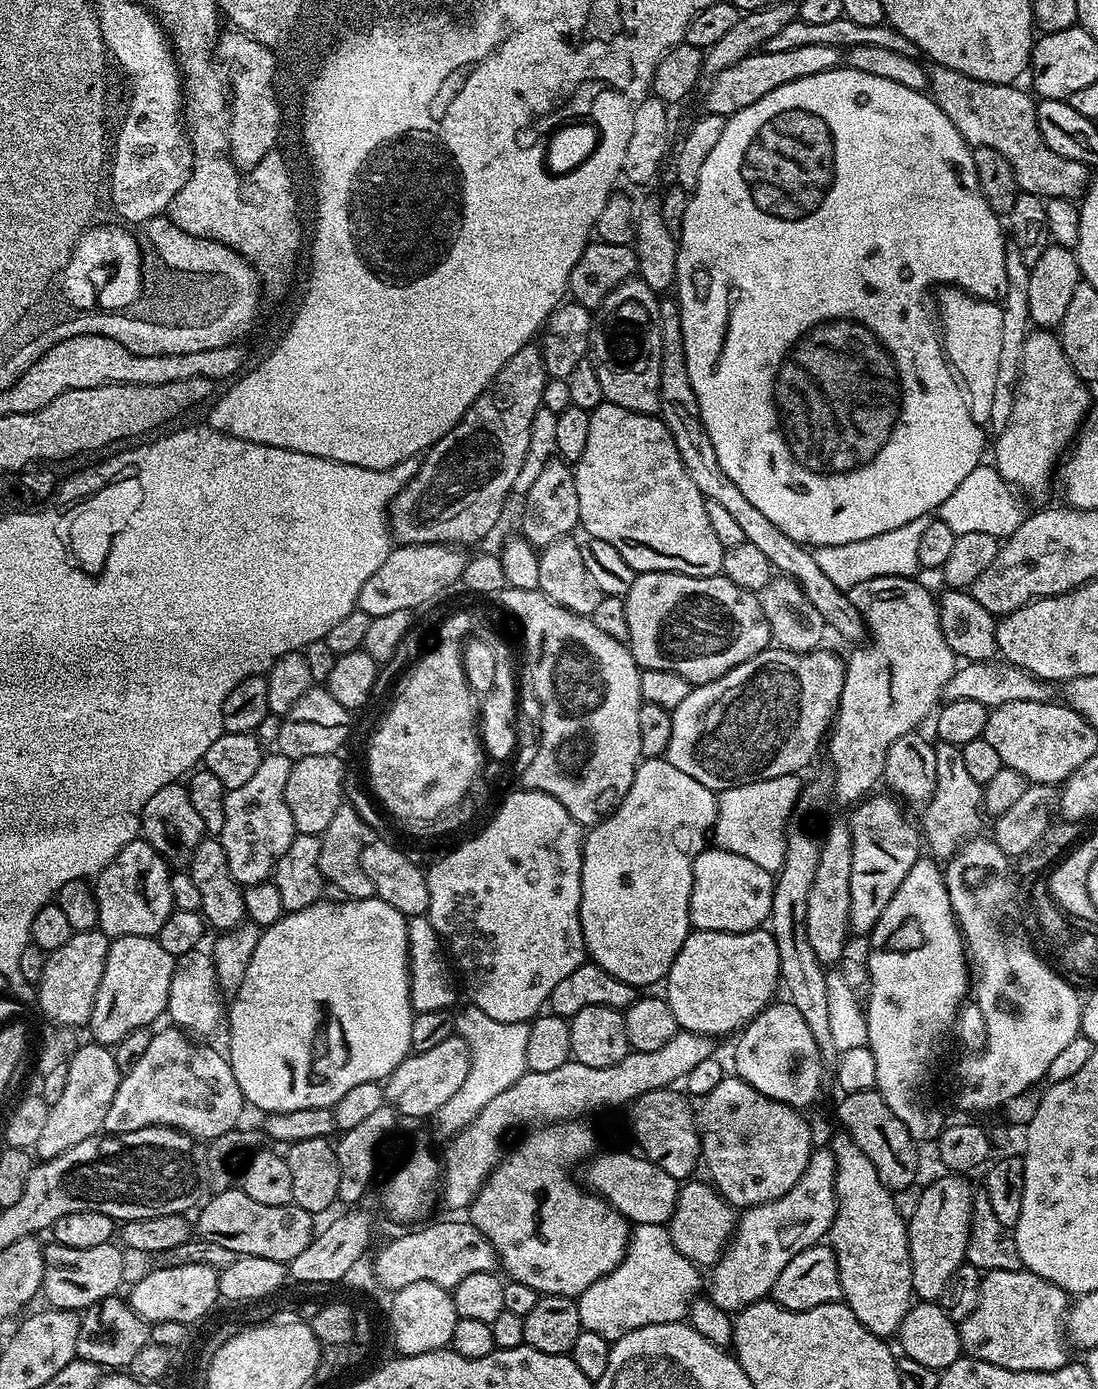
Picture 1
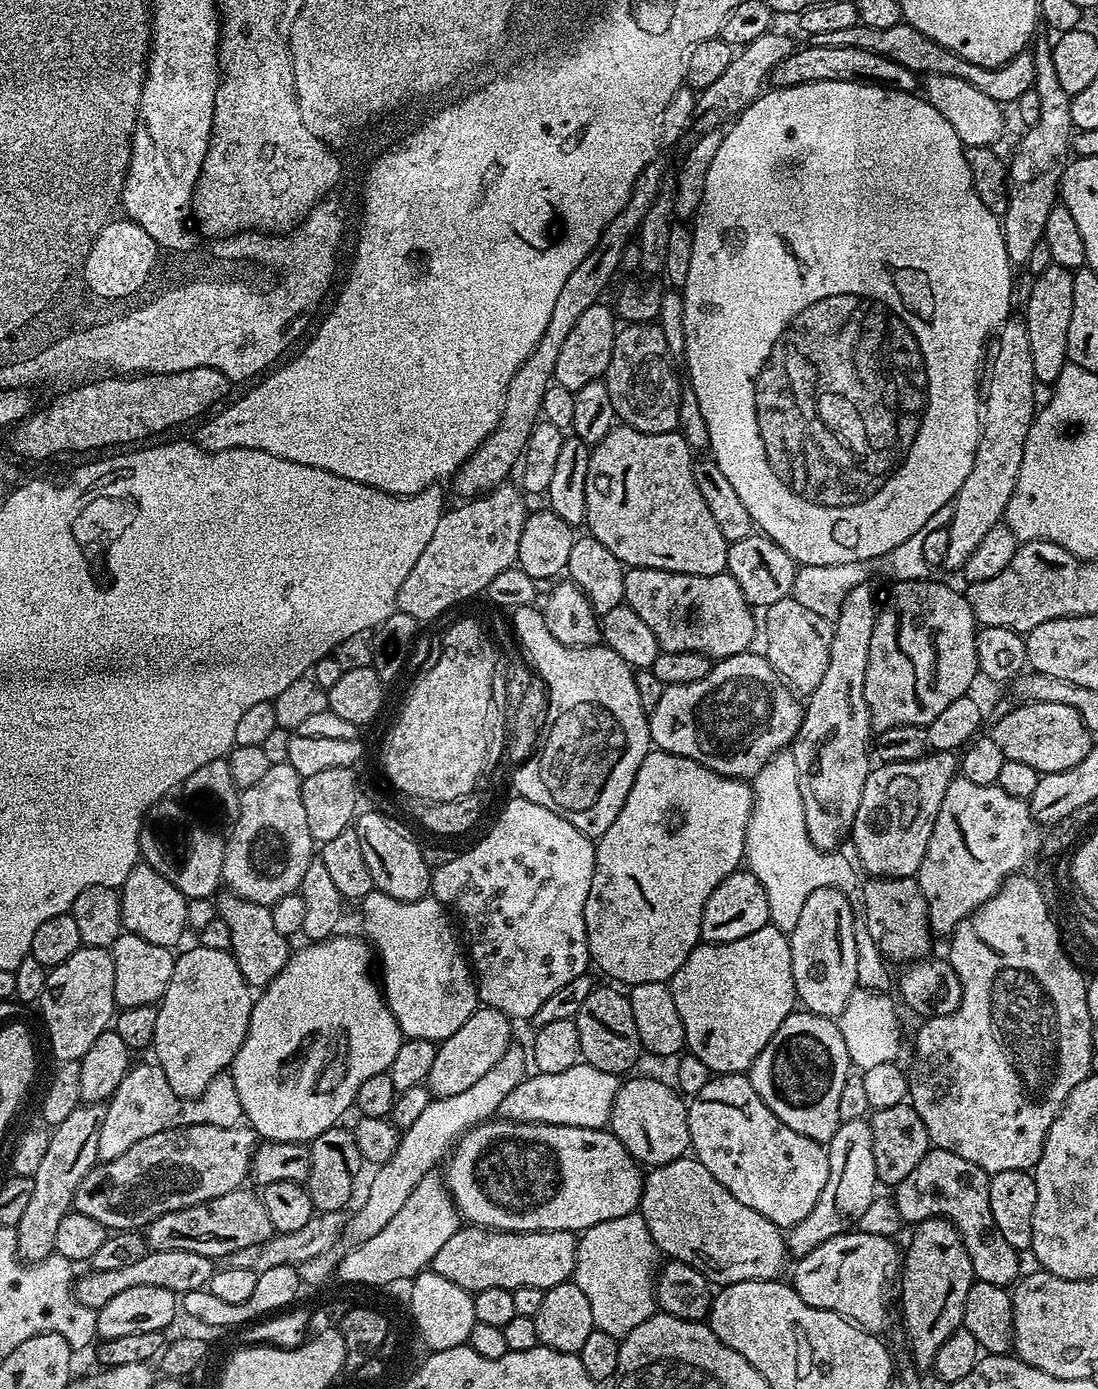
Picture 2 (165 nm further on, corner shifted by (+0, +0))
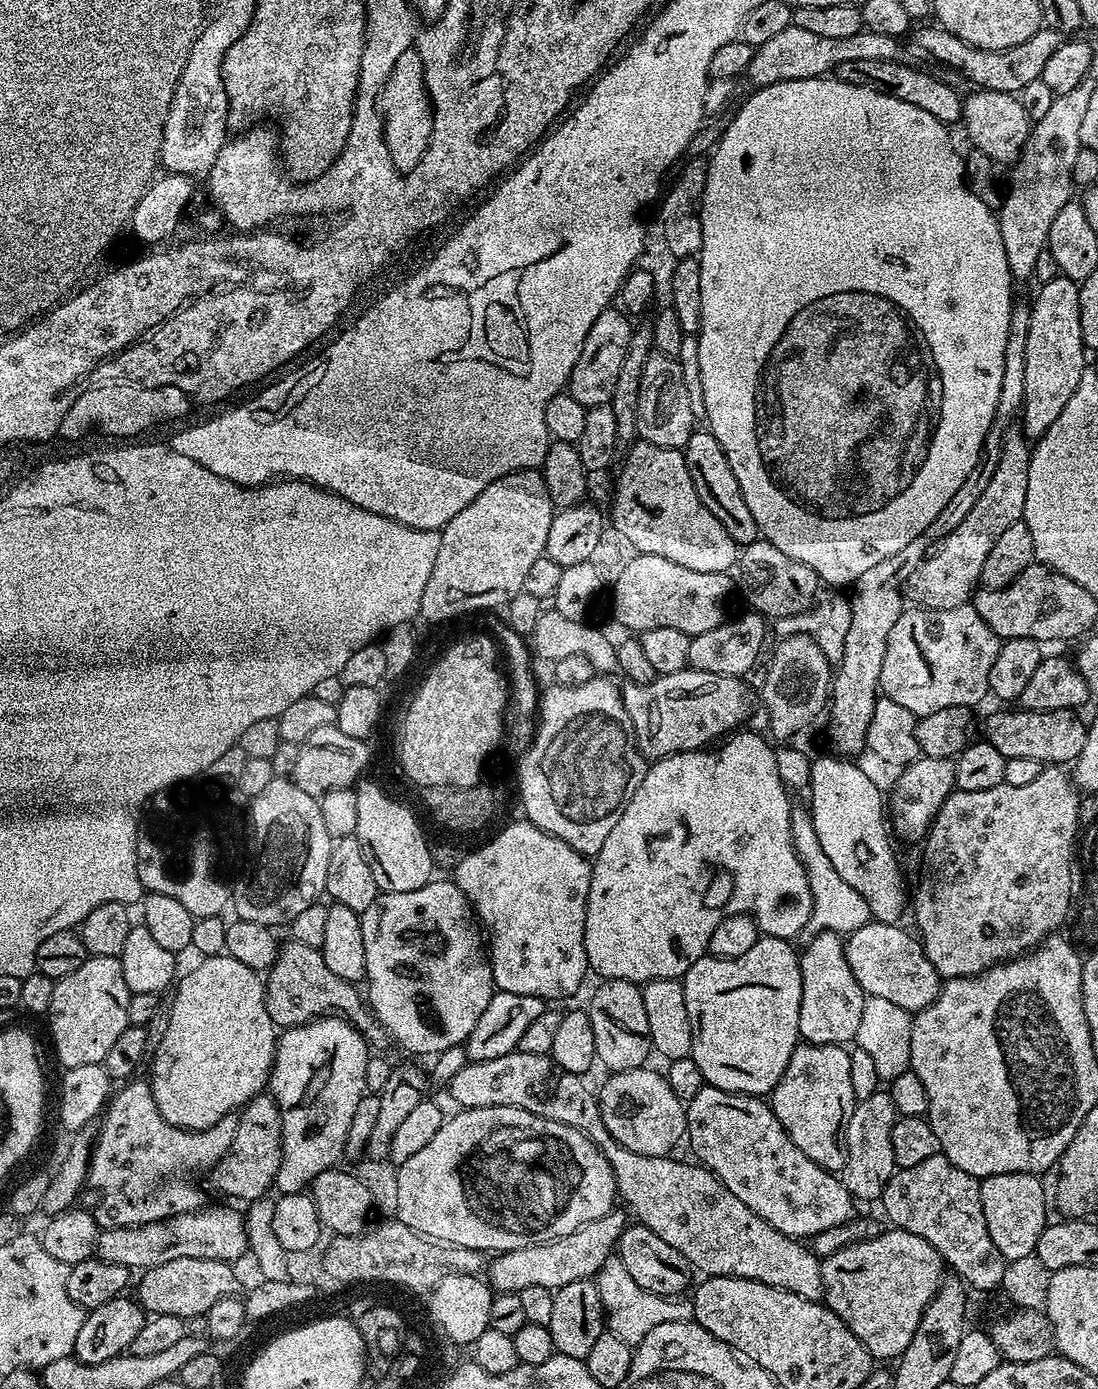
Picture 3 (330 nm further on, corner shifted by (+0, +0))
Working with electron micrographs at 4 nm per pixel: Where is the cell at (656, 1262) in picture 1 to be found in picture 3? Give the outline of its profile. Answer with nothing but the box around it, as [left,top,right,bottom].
[594,1254,692,1345]

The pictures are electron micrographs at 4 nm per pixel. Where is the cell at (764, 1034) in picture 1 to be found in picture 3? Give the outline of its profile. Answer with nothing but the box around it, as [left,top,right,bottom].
[770,1043,858,1173]

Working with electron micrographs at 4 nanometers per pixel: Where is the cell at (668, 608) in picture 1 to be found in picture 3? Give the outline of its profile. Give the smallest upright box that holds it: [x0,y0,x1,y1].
[611,554,734,637]

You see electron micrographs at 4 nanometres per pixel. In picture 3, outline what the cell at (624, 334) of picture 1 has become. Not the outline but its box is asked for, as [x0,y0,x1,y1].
[636,350,698,450]

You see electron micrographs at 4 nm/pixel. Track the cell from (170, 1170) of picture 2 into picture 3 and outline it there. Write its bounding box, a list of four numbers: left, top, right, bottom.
[214,1094,282,1202]

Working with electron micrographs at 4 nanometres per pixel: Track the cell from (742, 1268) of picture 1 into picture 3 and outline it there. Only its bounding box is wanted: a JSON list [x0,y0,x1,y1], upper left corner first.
[842,1090,898,1201]

